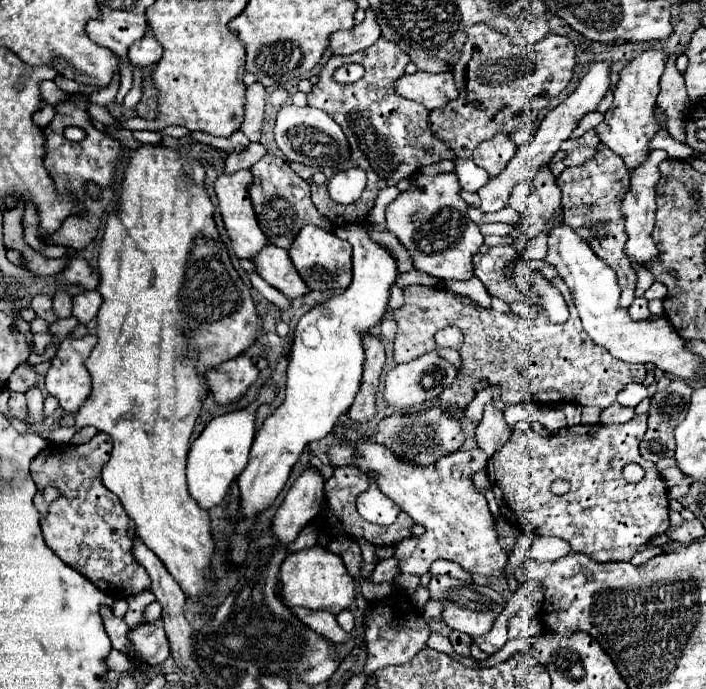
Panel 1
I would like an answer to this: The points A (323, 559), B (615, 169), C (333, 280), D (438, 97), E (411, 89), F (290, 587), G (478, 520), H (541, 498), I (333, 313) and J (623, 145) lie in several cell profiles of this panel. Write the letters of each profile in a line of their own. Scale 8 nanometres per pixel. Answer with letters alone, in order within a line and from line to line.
A F
B
C
D E
G
H
I
J

